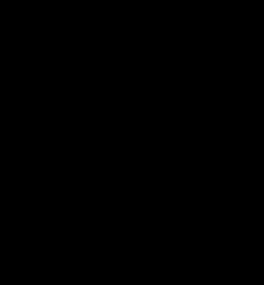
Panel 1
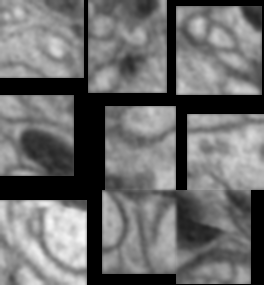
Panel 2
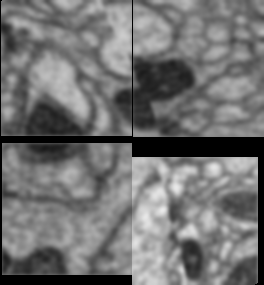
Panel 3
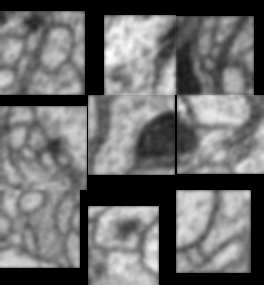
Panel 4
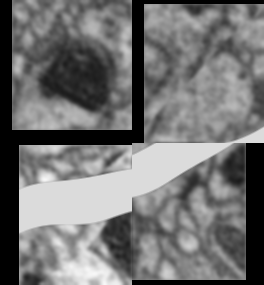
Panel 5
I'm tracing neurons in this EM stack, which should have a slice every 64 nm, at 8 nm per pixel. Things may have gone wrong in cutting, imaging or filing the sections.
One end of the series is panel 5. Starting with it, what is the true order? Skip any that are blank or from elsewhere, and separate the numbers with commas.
5, 3, 2, 4

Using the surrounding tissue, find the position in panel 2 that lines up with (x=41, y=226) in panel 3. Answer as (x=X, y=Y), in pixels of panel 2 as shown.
(x=253, y=177)

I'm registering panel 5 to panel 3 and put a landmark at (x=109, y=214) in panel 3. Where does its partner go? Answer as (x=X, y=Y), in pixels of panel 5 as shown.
(x=184, y=70)

